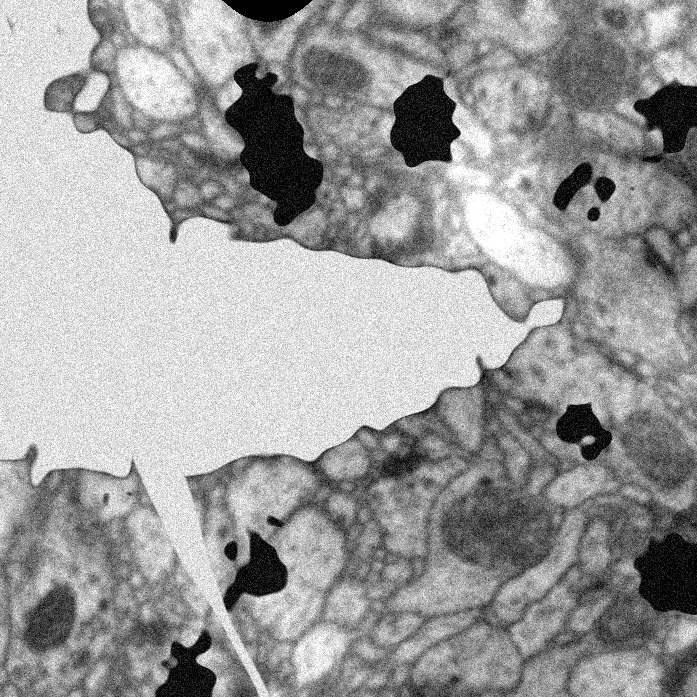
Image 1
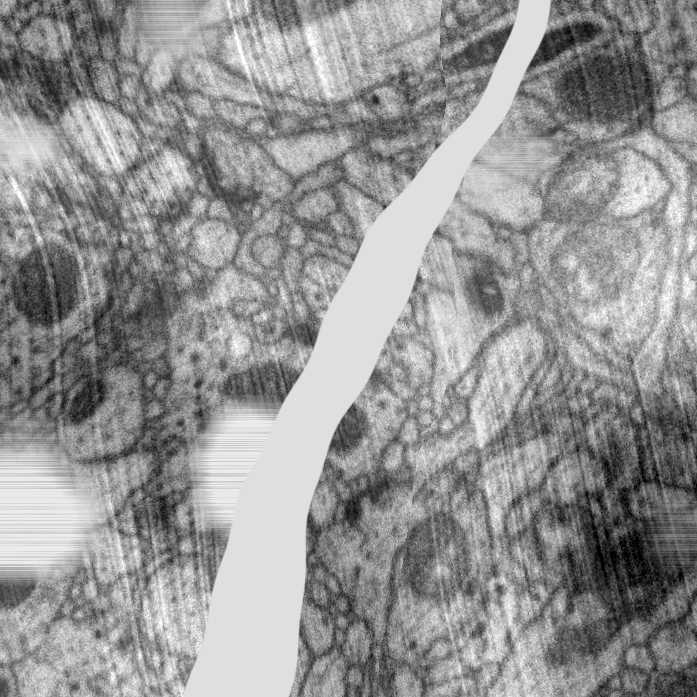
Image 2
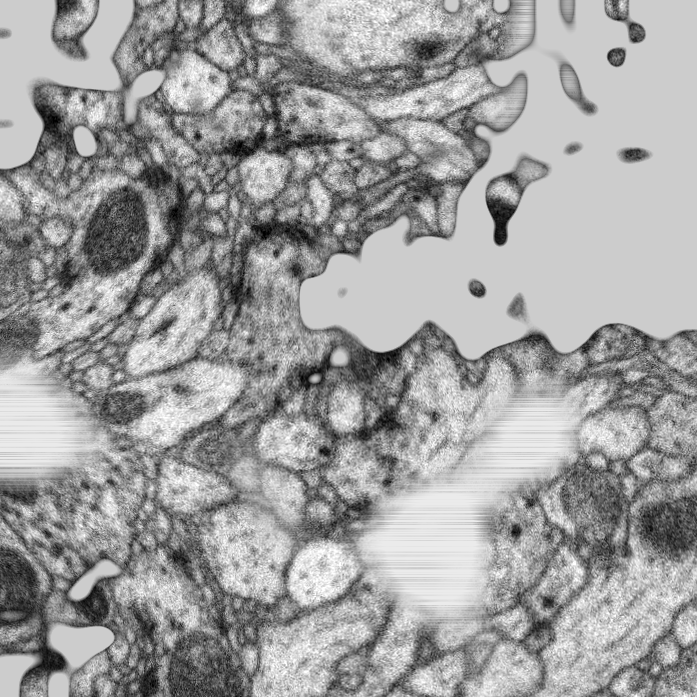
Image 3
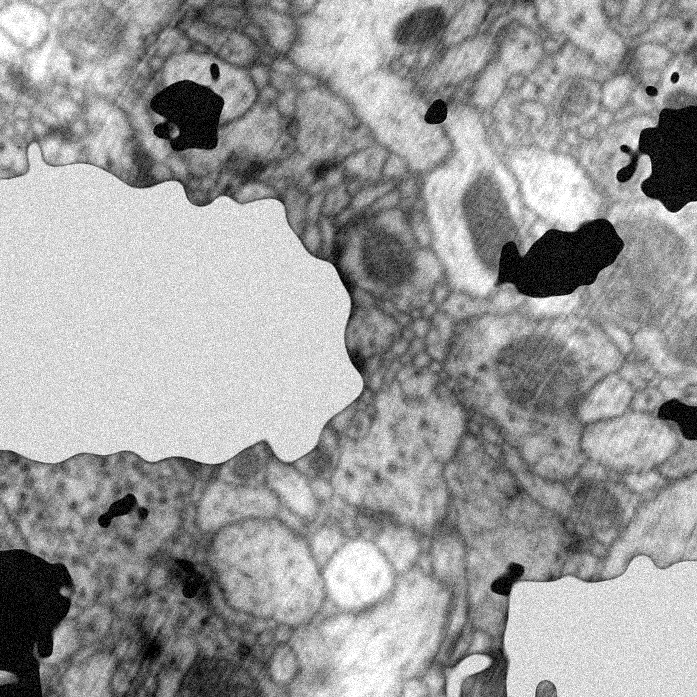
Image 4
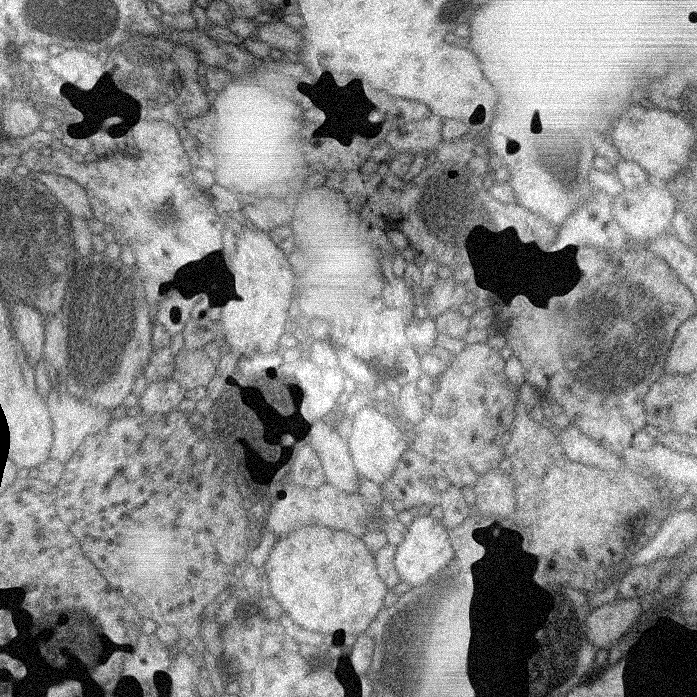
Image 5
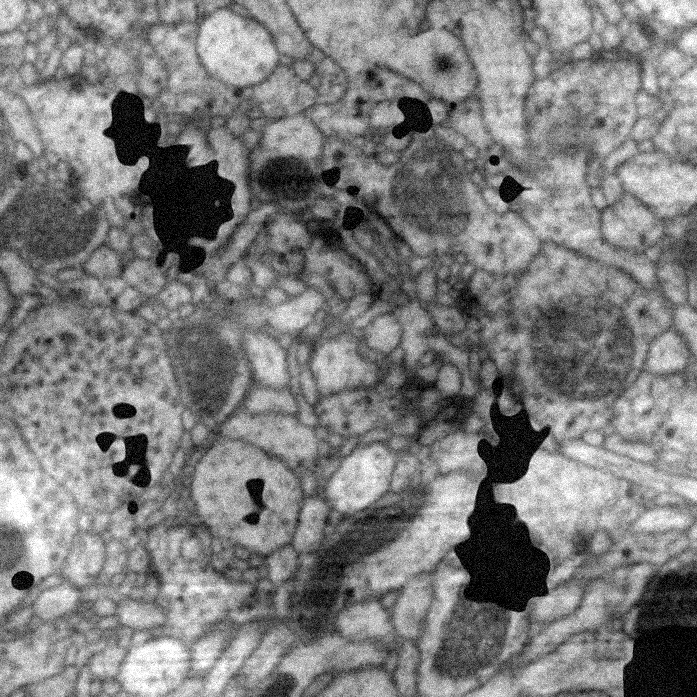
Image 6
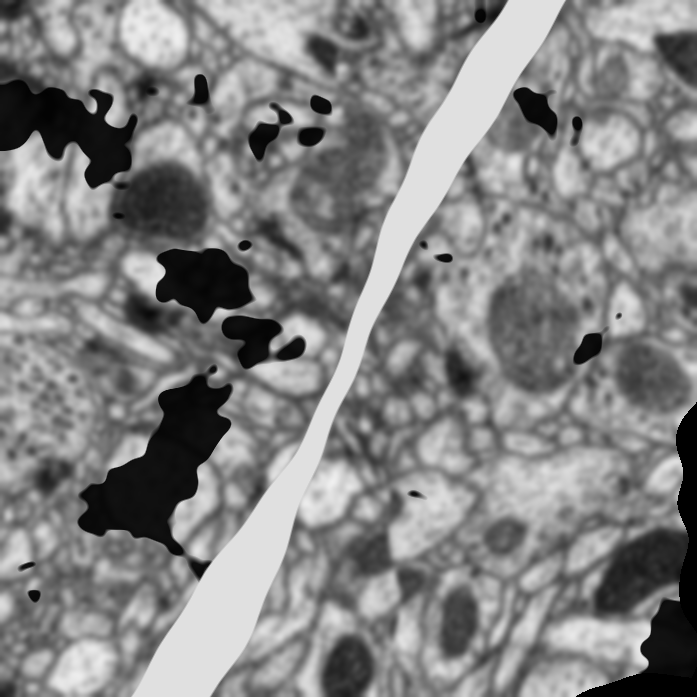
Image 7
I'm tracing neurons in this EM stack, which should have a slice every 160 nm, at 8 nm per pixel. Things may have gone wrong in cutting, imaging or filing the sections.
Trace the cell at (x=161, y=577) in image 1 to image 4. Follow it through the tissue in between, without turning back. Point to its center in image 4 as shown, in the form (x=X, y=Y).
(x=222, y=503)

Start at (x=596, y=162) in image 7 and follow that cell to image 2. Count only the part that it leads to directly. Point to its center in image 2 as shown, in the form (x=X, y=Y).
(x=510, y=202)

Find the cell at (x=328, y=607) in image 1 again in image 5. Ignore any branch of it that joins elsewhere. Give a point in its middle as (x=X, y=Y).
(x=339, y=465)

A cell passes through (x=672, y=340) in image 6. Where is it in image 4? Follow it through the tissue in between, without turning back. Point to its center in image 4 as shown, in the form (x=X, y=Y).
(x=612, y=397)

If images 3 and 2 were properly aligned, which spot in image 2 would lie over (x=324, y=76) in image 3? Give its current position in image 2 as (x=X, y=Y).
(x=242, y=127)

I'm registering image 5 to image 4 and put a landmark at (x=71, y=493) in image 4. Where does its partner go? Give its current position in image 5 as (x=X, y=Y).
(x=137, y=519)

